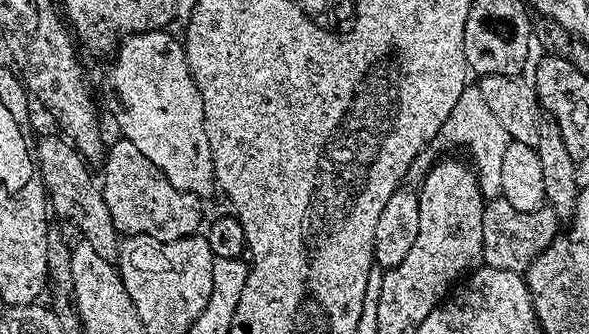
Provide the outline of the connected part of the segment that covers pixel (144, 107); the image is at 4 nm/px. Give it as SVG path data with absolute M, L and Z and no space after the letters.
M155 29L149 33L125 36L115 53L112 66L104 73L103 108L112 112L112 117L120 128L119 136L134 143L134 147L138 147L138 151L142 151L142 155L146 155L146 159L150 159L150 163L154 163L154 167L158 167L158 171L162 171L162 175L166 175L166 179L174 187L193 193L201 199L207 199L212 192L215 194L218 186L210 139L206 139L202 95L192 78L183 44L177 38L175 41L168 31Z

